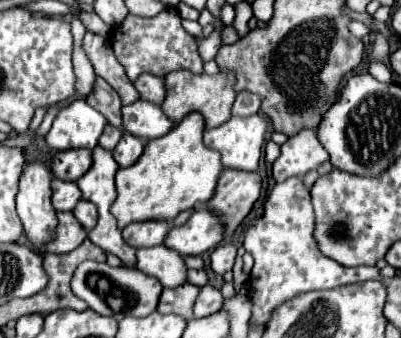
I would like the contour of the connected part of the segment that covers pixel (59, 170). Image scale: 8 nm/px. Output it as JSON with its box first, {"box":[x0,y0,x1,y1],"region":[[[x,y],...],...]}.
{"box":[51,150,93,182],"region":[[[63,150],[53,156],[51,172],[55,178],[77,182],[93,164],[93,152],[91,150]]]}

